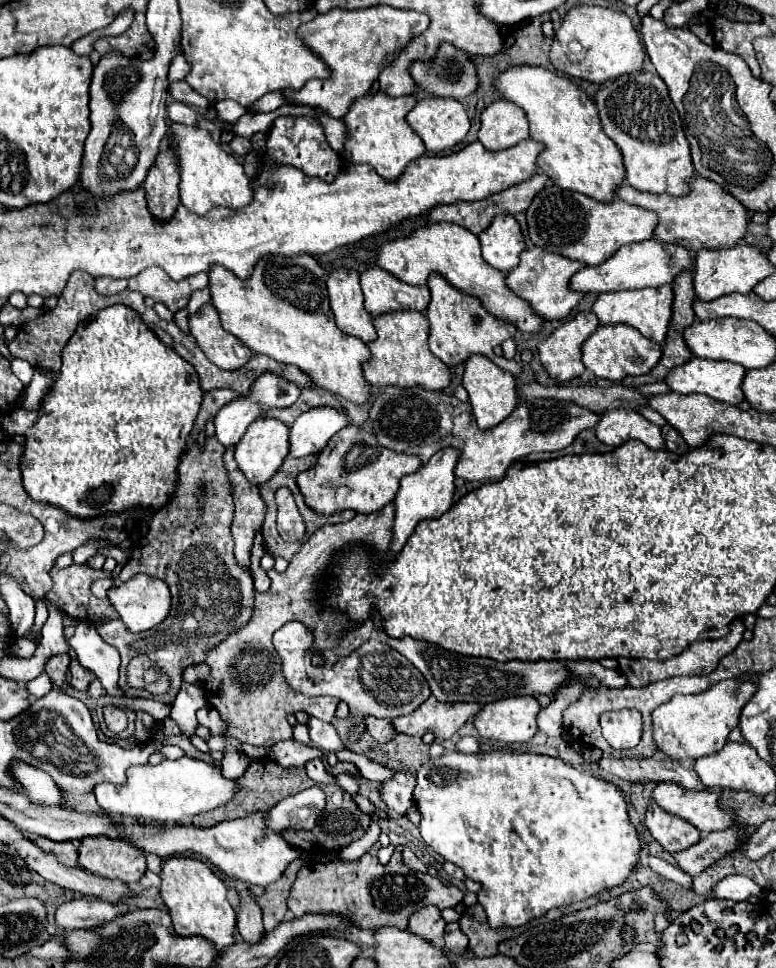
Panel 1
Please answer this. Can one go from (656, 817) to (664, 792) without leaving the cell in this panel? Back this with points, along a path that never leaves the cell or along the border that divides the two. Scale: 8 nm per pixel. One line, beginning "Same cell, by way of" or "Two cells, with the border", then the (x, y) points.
Two cells, with the border (652, 800), (655, 800), (657, 805), (660, 805), (668, 814), (679, 816), (692, 823), (692, 826), (697, 827), (701, 831), (702, 836)

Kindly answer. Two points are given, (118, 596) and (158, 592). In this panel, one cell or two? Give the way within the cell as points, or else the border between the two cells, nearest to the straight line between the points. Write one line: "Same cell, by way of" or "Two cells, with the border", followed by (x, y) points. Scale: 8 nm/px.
Same cell, by way of (138, 599)

